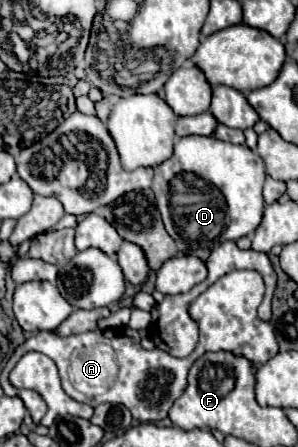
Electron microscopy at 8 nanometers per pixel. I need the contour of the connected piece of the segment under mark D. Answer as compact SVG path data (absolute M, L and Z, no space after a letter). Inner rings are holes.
M183 136L177 140L173 156L155 166L151 190L155 192L157 208L169 236L189 250L207 252L225 240L239 240L241 236L253 234L253 230L261 222L261 214L265 208L265 200L261 194L263 180L265 164L261 156L251 152L245 144L223 142L215 136Z

